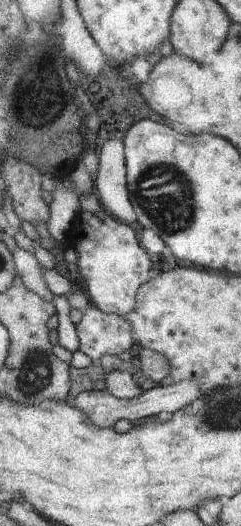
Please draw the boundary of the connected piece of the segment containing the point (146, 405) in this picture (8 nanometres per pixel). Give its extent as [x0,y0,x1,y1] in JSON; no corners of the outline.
[73,380,202,428]

